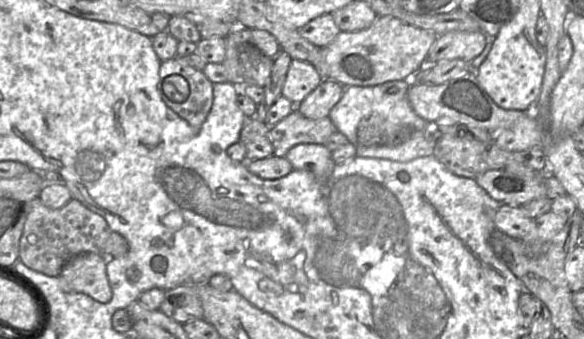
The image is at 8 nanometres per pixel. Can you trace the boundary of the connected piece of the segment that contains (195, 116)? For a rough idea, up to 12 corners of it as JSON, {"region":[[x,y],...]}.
{"region":[[177,58],[160,66],[157,88],[169,108],[201,128],[213,83]]}

